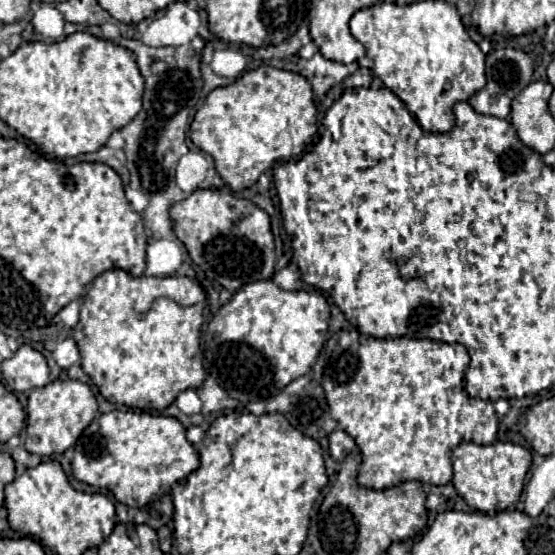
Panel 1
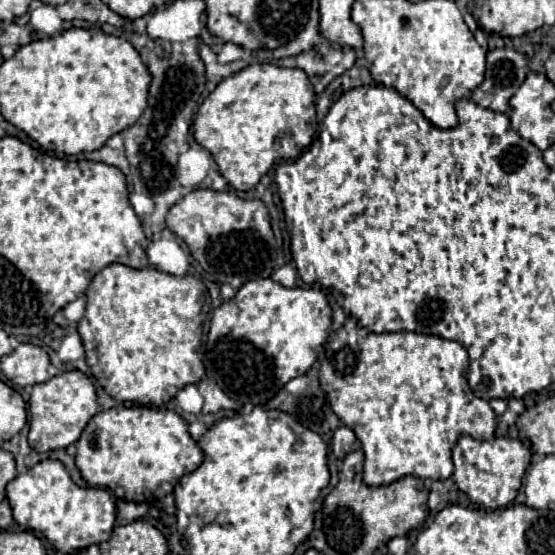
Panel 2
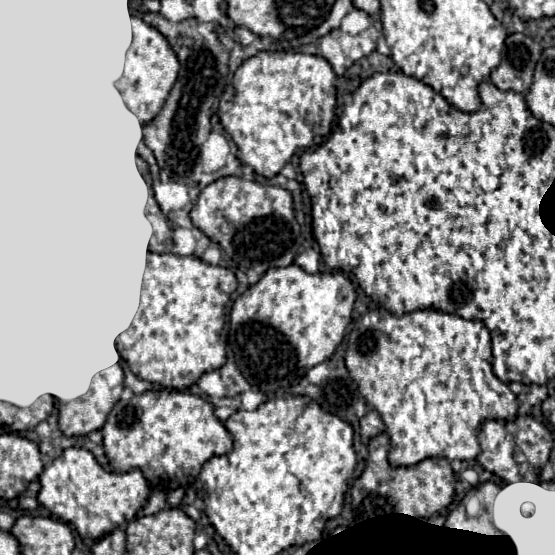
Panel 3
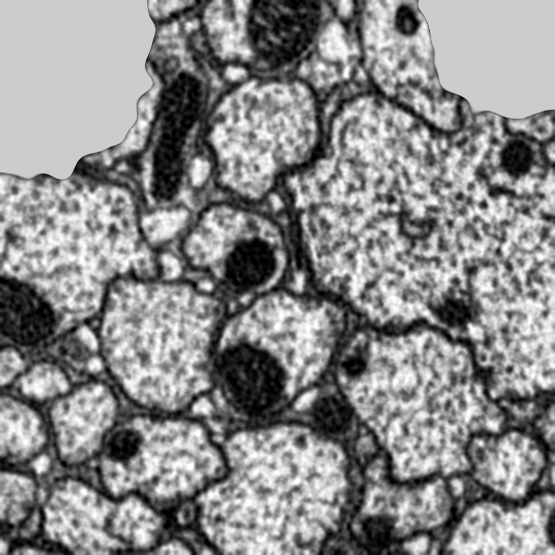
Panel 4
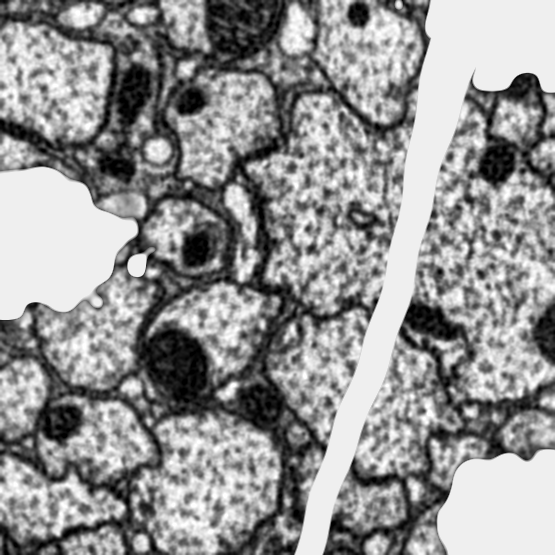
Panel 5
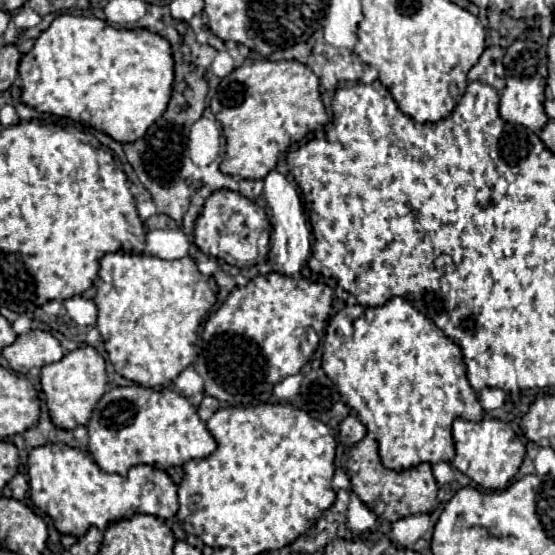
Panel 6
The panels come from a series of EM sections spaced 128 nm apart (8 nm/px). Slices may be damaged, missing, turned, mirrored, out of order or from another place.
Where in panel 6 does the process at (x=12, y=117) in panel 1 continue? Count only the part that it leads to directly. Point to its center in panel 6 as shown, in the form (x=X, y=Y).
(x=120, y=81)

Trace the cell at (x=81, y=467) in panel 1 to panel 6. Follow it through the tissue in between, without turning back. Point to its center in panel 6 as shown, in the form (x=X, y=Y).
(x=131, y=426)

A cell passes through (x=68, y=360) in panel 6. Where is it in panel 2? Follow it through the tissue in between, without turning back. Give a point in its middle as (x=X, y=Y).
(x=59, y=409)

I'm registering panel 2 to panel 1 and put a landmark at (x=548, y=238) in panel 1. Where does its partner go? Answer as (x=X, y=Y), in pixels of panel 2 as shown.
(x=548, y=238)

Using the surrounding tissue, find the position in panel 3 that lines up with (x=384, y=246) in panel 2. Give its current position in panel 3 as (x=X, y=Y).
(x=406, y=233)

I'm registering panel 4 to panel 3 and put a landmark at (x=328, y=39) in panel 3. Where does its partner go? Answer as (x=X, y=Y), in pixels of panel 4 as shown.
(x=308, y=65)

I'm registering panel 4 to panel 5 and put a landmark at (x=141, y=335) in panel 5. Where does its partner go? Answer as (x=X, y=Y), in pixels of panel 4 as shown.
(x=212, y=349)

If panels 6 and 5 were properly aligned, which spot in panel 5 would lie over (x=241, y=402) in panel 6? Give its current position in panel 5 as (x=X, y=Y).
(x=183, y=405)

